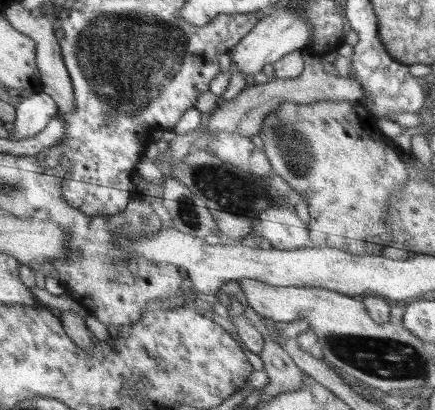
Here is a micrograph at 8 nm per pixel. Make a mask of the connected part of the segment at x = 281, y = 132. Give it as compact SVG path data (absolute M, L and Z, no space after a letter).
M332 99L305 104L282 101L276 111L264 115L258 136L262 139L262 150L269 158L272 171L307 199L311 219L308 244L341 249L355 255L377 256L382 255L385 246L393 245L385 203L408 180L407 156L394 143L389 144L389 137L383 139L383 135L377 135L377 117L357 103Z

